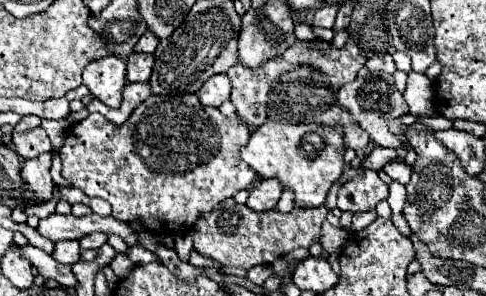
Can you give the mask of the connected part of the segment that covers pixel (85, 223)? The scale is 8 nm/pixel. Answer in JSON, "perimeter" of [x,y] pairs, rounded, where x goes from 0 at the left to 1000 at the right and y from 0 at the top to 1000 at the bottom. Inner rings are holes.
{"perimeter":[[[107,723],[91,743],[82,743],[78,784],[95,804],[103,804],[107,818],[119,811],[165,811],[173,804],[173,791],[189,791],[189,784],[214,784],[214,791],[239,791],[247,797],[263,831],[280,831],[284,824],[284,791],[272,784],[272,770],[259,750],[247,750],[230,730],[210,736],[202,723],[181,723],[169,736],[156,736],[148,723]]]}

